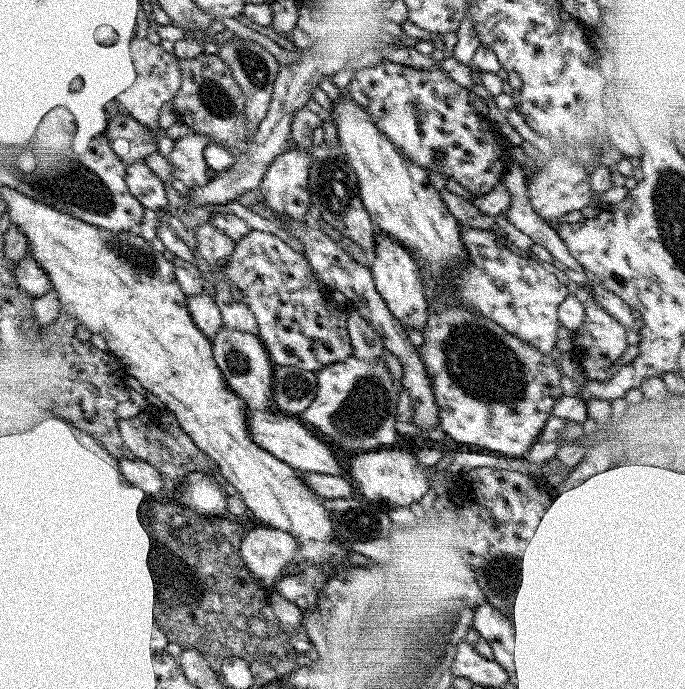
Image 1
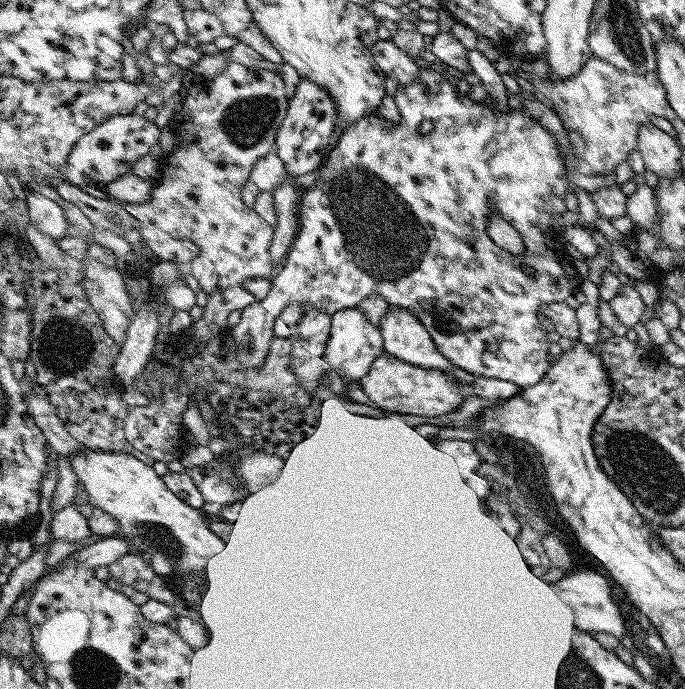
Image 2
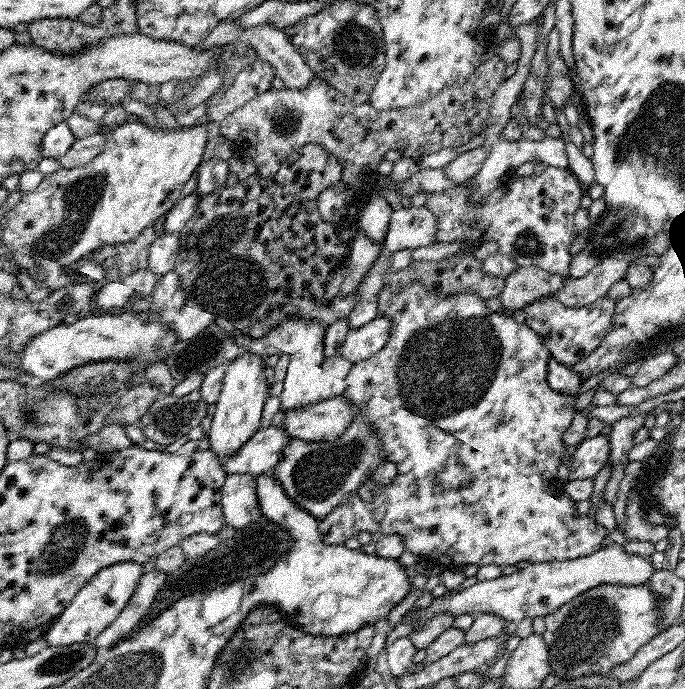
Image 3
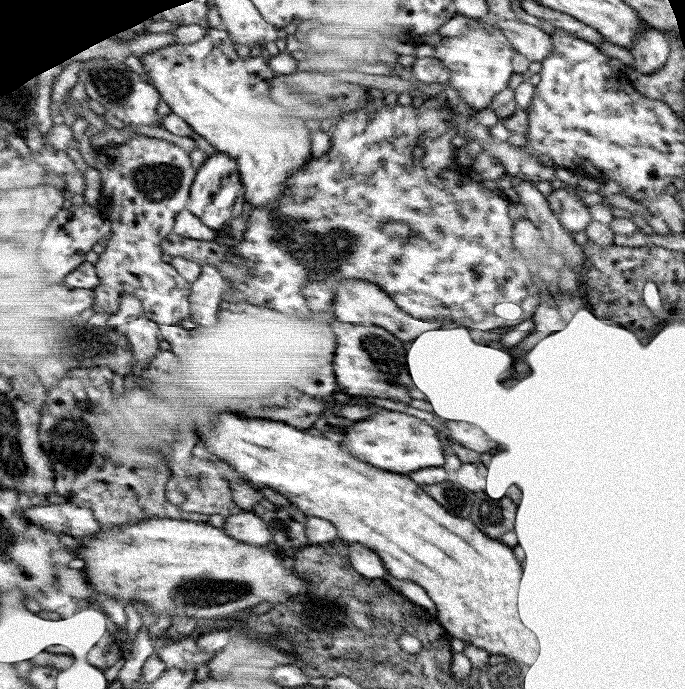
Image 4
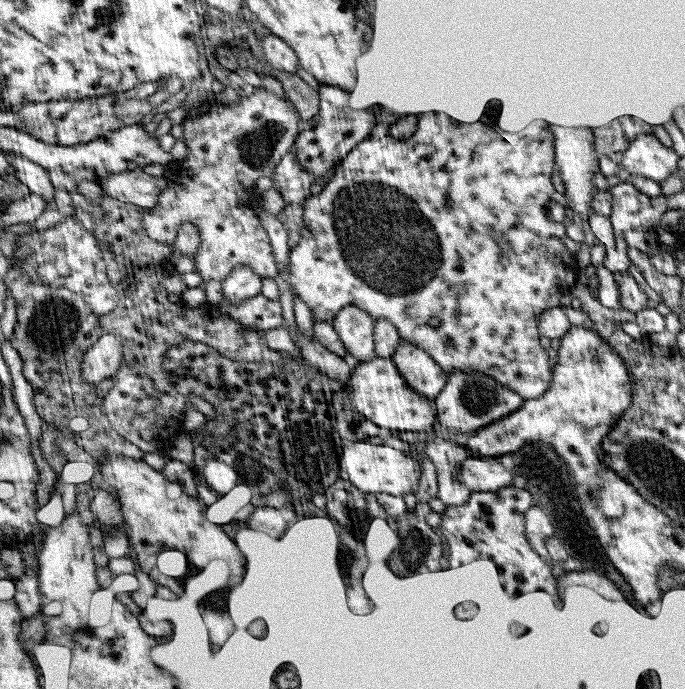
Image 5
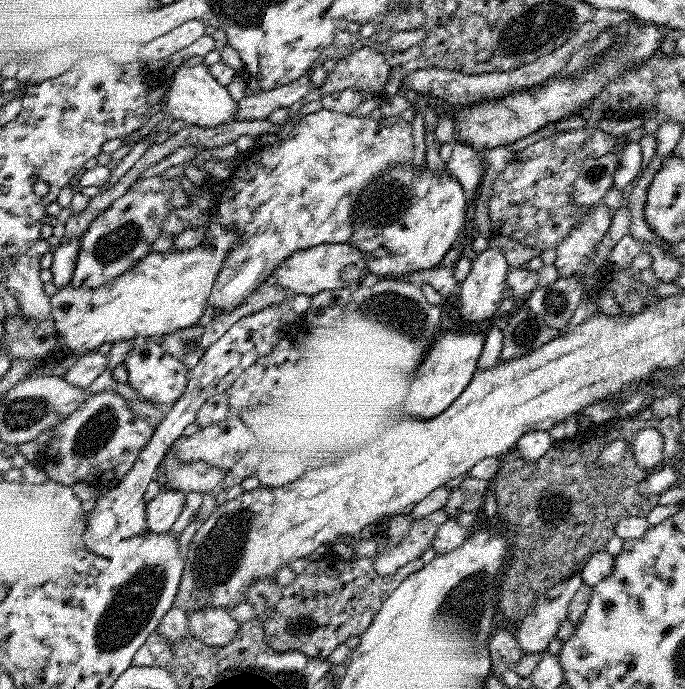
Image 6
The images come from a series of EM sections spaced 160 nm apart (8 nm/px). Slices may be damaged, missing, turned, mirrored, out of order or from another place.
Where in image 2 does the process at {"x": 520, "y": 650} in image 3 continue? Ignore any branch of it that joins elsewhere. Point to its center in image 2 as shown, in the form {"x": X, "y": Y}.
{"x": 657, "y": 151}

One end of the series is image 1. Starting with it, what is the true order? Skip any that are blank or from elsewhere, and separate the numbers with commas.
1, 6, 4, 2, 5, 3

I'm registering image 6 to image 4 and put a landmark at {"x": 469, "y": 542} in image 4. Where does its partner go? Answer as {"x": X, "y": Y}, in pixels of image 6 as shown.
{"x": 564, "y": 342}

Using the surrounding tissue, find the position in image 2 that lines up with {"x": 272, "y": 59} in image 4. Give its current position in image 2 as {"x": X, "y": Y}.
{"x": 377, "y": 21}

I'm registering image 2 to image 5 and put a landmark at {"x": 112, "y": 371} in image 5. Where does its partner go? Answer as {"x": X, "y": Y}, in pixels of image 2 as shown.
{"x": 125, "y": 386}

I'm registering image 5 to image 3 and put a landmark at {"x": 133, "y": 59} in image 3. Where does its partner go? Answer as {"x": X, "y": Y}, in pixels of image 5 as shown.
{"x": 70, "y": 545}

